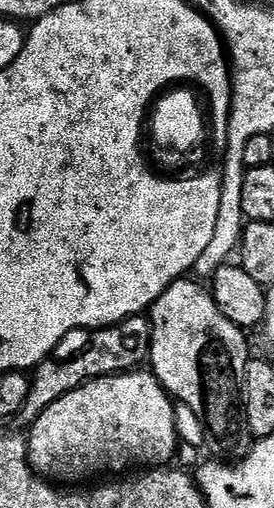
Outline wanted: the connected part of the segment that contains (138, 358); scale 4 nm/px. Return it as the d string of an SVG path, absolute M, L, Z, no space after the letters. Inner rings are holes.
M145 314L134 315L115 323L113 327L100 327L93 332L94 340L90 347L86 347L75 359L66 359L63 363L57 363L57 358L51 357L38 364L30 380L30 392L28 401L20 409L16 417L16 423L22 429L29 427L60 397L80 389L84 383L90 383L93 379L108 377L109 375L122 375L125 371L133 371L141 368L150 358L152 340L150 338L150 320Z

